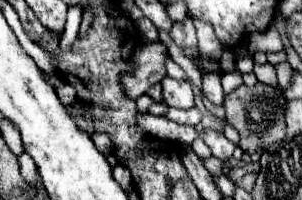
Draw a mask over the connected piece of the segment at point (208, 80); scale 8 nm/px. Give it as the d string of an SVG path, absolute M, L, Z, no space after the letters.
M203 75L203 93L213 105L223 105L223 87L221 87L221 77L219 75Z

